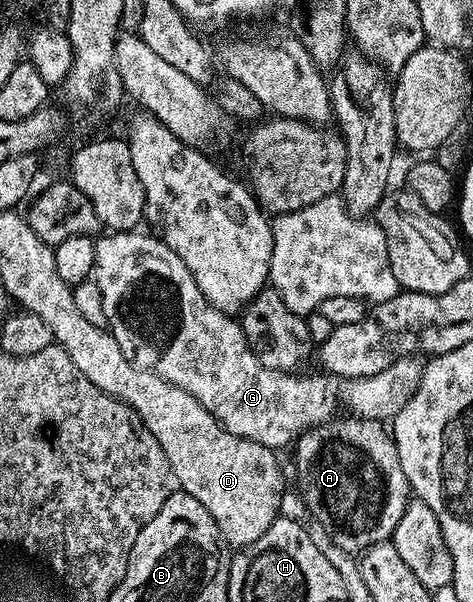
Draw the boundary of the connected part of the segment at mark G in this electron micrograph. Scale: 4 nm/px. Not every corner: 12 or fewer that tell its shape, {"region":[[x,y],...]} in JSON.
{"region":[[143,230],[95,240],[133,366],[229,434],[290,449],[338,413],[390,422],[424,365],[295,376]]}

